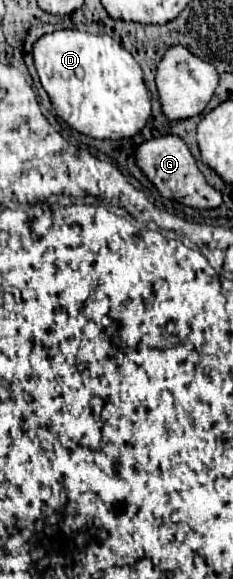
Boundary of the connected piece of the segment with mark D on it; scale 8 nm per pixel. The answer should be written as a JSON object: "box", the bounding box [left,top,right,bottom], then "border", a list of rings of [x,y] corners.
{"box":[33,30,151,140],"border":[[[57,30],[41,36],[33,46],[35,68],[39,72],[41,84],[51,98],[51,104],[73,130],[91,136],[91,138],[107,138],[107,140],[123,140],[139,134],[147,120],[151,118],[151,94],[143,80],[143,70],[137,60],[109,34],[89,34],[79,30]]]}

